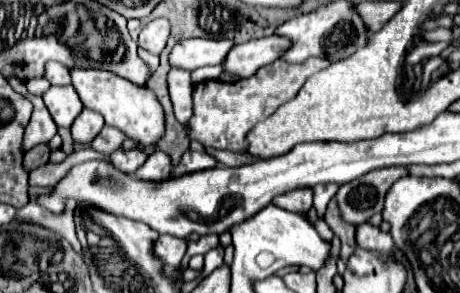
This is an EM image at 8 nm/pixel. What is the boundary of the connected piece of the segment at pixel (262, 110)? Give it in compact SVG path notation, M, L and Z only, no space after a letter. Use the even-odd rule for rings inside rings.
M310 57L298 65L284 63L278 59L270 65L260 67L260 71L256 71L252 77L240 79L238 83L226 83L226 81L214 79L214 81L202 81L194 85L192 117L184 125L188 139L198 141L204 147L242 153L248 147L246 137L254 129L254 125L270 117L280 105L294 99L300 87L304 85L304 81L324 67L328 67L328 59L322 59L322 57Z

